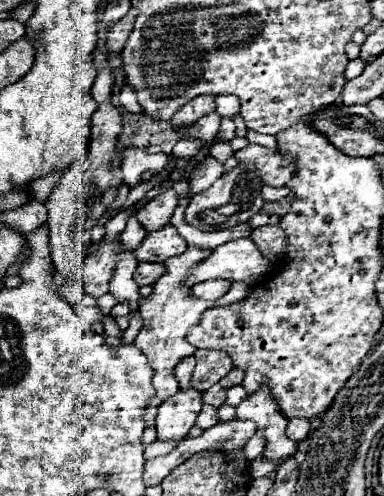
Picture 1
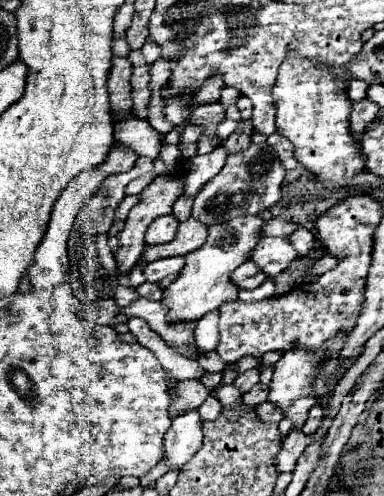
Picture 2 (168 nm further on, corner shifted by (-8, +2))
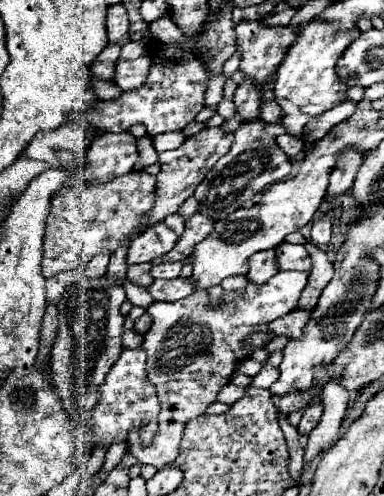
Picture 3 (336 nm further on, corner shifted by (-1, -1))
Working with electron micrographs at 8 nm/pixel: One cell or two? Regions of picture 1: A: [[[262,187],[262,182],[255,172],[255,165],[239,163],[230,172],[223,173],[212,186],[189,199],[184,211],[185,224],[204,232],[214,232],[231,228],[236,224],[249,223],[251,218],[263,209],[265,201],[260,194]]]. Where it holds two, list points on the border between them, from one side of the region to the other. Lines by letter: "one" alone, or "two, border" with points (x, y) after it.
A: one

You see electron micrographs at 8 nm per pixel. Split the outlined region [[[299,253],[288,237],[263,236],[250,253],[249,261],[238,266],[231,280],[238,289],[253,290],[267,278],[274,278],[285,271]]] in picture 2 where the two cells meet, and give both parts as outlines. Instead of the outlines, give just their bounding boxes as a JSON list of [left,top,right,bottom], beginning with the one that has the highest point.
[[249,236,299,278],[231,261,269,290]]

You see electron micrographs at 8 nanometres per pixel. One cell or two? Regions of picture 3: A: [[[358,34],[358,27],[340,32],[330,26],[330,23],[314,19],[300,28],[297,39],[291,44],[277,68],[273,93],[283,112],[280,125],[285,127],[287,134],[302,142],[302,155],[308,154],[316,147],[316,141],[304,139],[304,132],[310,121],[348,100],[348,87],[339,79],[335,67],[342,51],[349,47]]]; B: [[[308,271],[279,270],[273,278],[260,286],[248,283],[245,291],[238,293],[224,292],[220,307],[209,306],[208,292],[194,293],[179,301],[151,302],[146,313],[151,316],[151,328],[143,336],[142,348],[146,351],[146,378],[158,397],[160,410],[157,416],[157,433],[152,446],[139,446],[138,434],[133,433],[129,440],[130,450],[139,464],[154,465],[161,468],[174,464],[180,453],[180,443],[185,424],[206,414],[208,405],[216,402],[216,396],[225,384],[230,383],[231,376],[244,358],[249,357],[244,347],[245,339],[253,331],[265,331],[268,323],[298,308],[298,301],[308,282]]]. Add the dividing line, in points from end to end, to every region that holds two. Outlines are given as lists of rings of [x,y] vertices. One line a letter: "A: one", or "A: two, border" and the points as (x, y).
A: one
B: one

